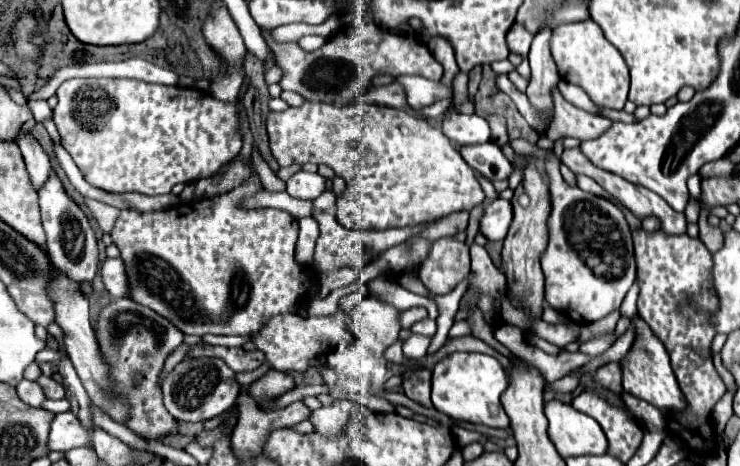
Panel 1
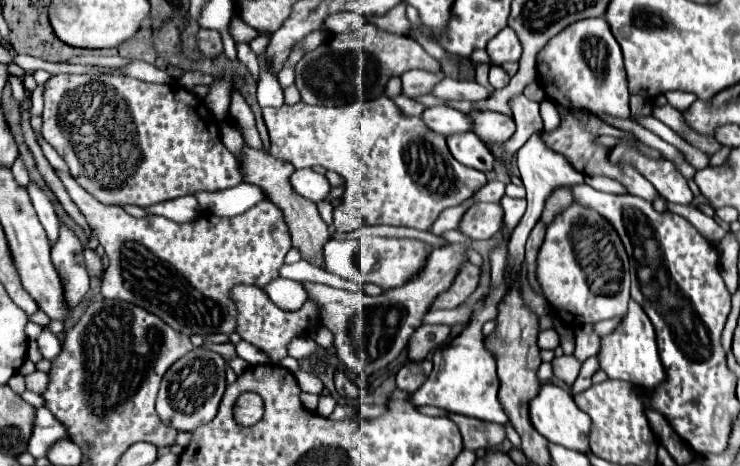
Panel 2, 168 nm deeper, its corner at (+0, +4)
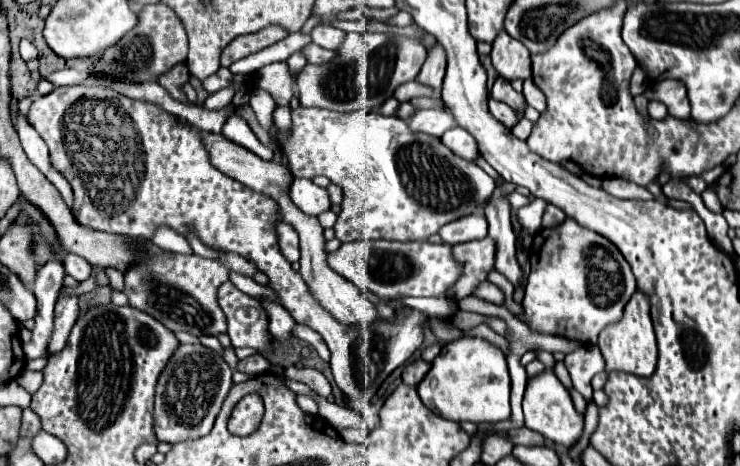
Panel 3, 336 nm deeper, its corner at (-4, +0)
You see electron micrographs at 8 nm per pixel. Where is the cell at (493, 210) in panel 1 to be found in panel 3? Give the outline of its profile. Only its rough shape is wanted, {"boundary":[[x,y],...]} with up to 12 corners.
{"boundary":[[481,212],[445,224],[439,236],[447,244],[481,240],[487,218]]}

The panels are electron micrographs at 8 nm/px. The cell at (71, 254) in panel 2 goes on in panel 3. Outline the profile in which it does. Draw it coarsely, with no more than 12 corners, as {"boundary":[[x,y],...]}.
{"boundary":[[59,294],[55,304],[53,348],[65,348],[79,316],[79,296]]}

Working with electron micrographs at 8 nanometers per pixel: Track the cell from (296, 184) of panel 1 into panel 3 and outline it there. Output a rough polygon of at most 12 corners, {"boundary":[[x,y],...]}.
{"boundary":[[293,180],[291,198],[305,214],[331,208],[327,188]]}

